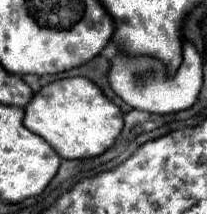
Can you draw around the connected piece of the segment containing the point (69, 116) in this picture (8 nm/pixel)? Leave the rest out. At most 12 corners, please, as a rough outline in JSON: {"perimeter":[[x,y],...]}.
{"perimeter":[[87,77],[45,85],[23,123],[63,159],[105,153],[123,111]]}

